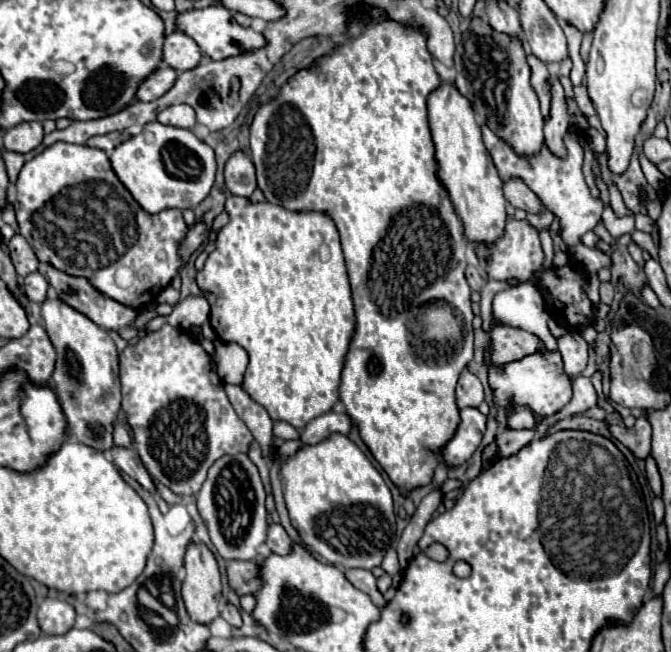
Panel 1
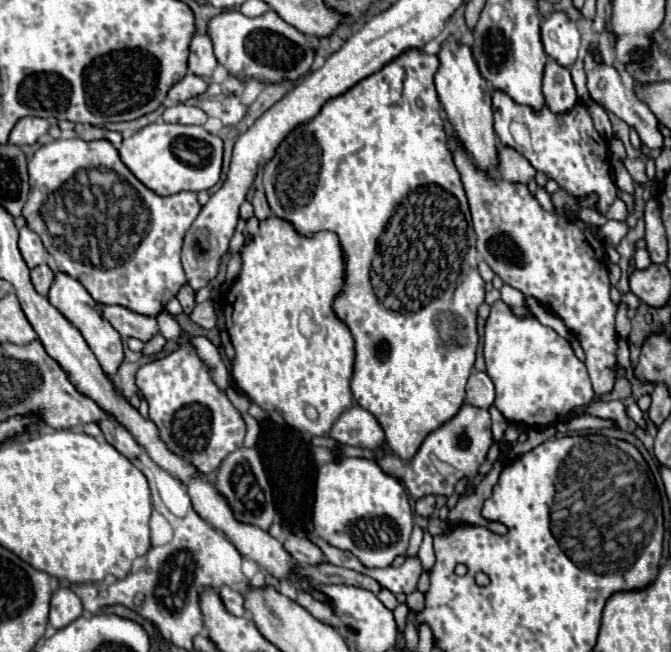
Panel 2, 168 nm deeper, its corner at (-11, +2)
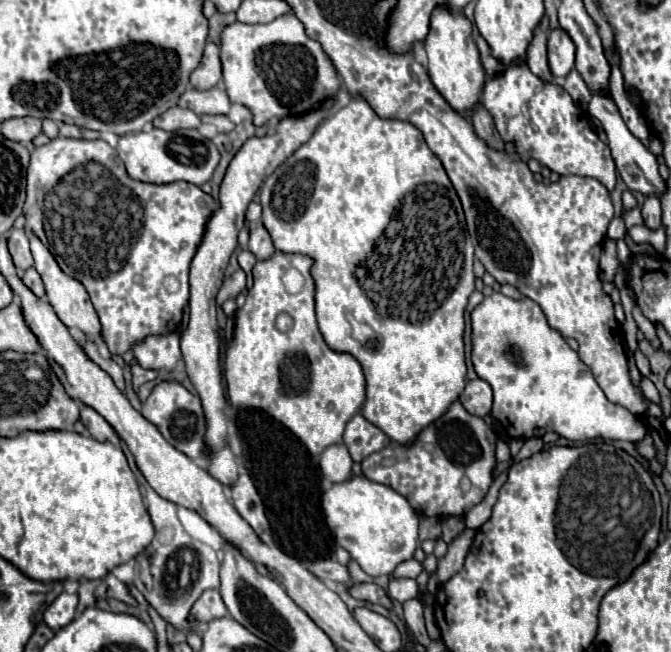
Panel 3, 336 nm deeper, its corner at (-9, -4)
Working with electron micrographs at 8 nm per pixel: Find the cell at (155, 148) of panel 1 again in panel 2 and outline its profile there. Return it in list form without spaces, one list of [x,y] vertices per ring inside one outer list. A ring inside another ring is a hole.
[[[154,122],[144,126],[138,134],[124,138],[120,158],[128,170],[154,194],[172,196],[178,192],[210,190],[220,180],[222,172],[222,140],[202,126],[184,126]]]

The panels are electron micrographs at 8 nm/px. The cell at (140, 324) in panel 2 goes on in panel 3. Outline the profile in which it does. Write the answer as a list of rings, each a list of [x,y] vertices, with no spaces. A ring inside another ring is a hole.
[[[180,334],[170,336],[150,336],[146,344],[134,348],[134,356],[142,368],[148,370],[174,370],[176,362],[182,360],[180,352]]]

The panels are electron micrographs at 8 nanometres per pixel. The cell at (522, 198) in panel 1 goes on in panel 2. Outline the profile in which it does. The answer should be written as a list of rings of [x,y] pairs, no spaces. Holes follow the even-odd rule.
[[[498,146],[498,156],[500,156],[500,176],[504,180],[514,182],[514,184],[516,182],[528,184],[536,176],[536,170],[532,168],[532,164],[514,148]]]

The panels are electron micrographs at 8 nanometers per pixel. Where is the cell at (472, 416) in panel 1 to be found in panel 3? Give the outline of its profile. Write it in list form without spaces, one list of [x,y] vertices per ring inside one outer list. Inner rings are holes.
[[[456,400],[438,420],[420,430],[410,444],[390,442],[362,460],[362,472],[368,480],[402,494],[420,516],[464,516],[486,496],[492,484],[494,448],[496,436],[488,424]],[[464,478],[470,482],[468,490],[462,488]]]

